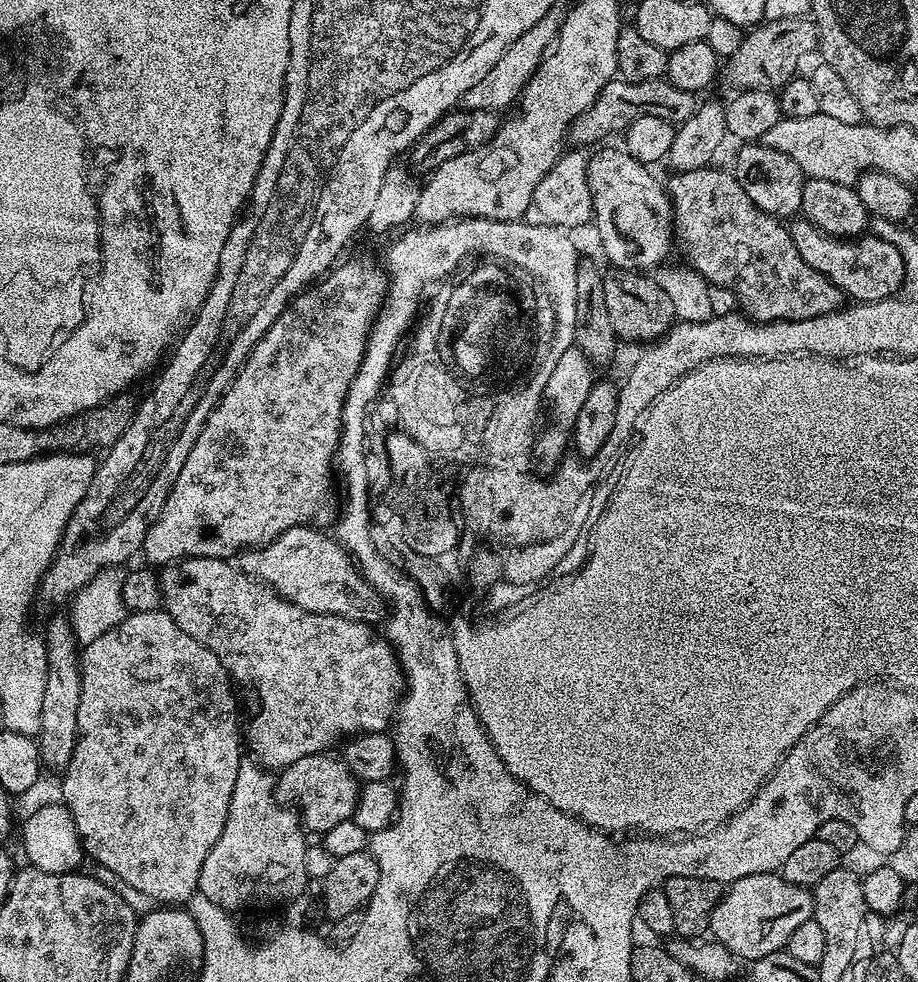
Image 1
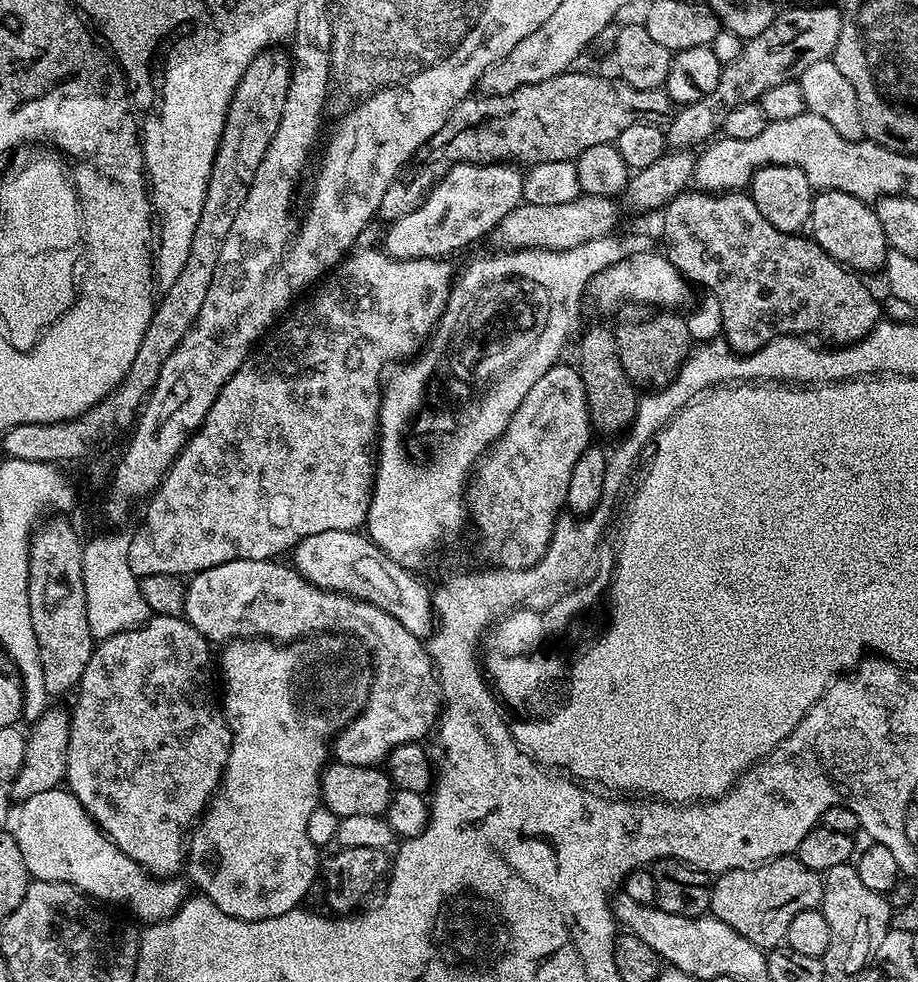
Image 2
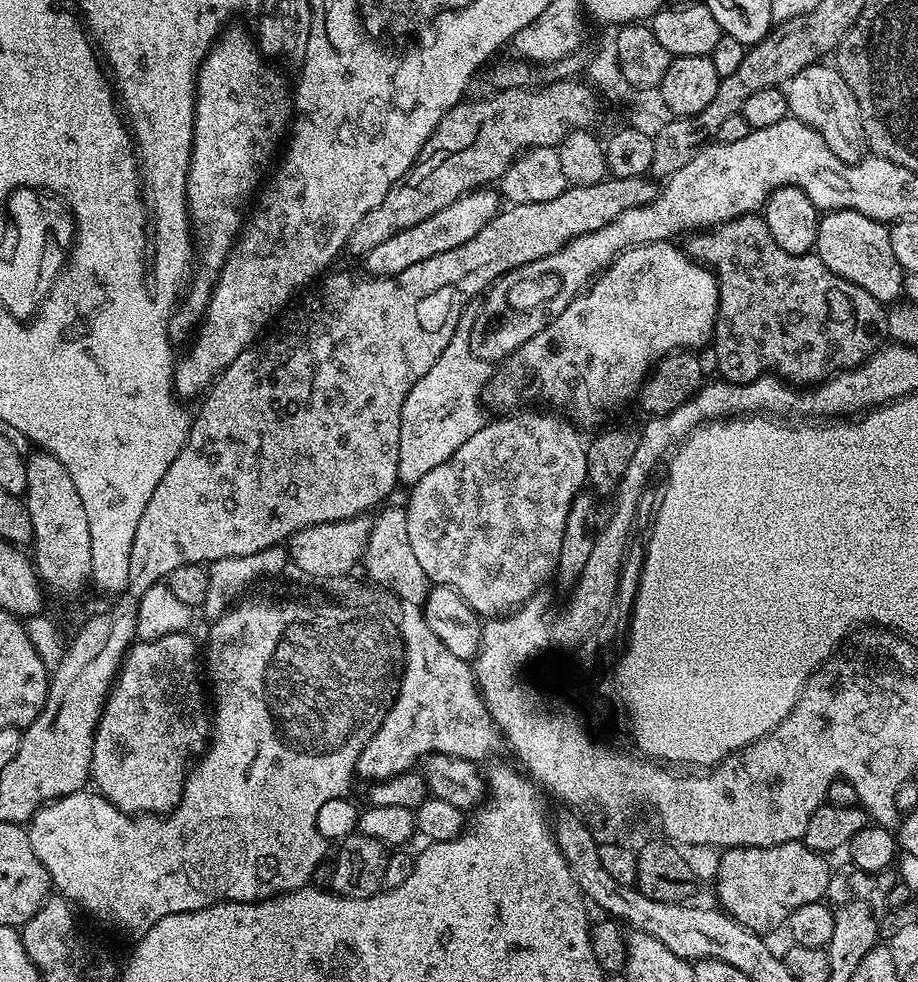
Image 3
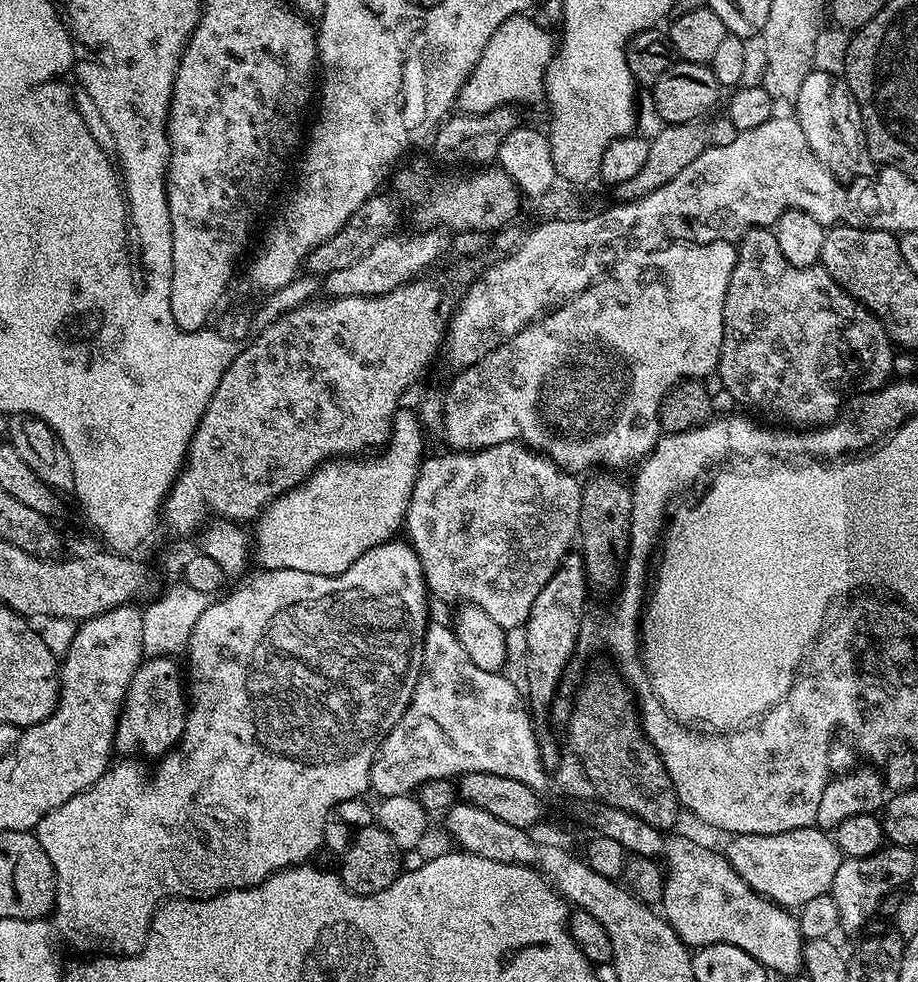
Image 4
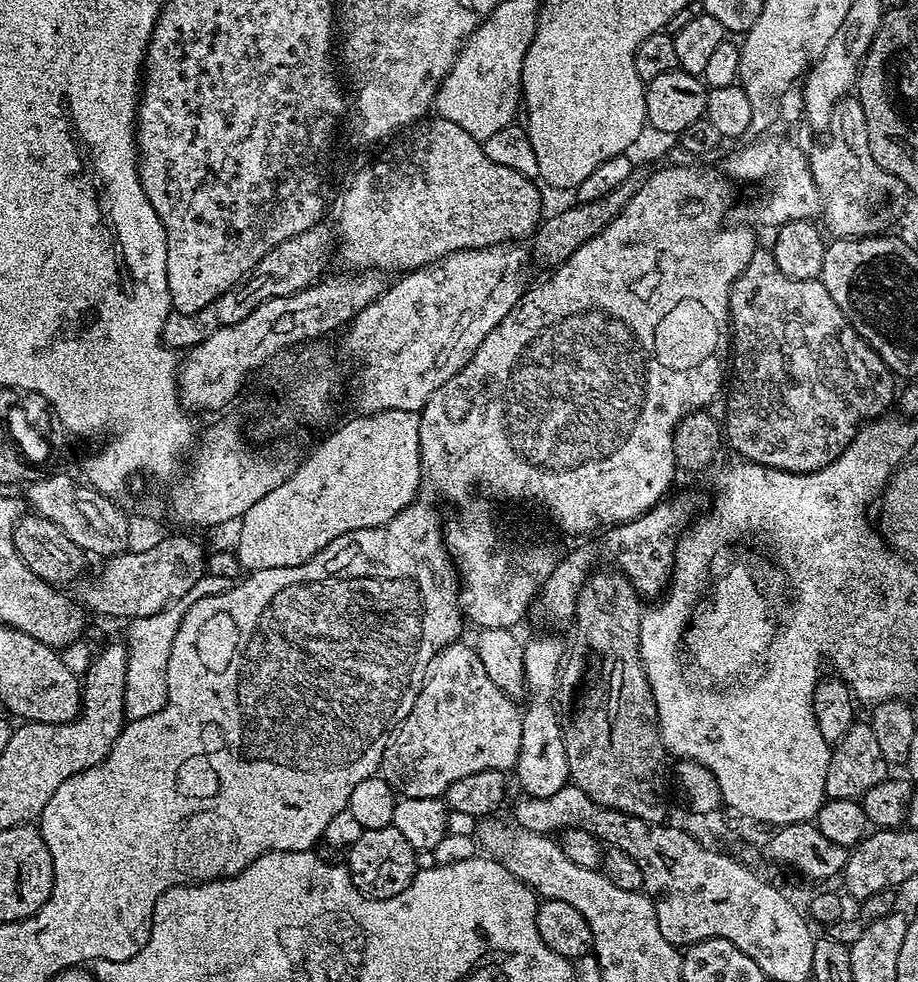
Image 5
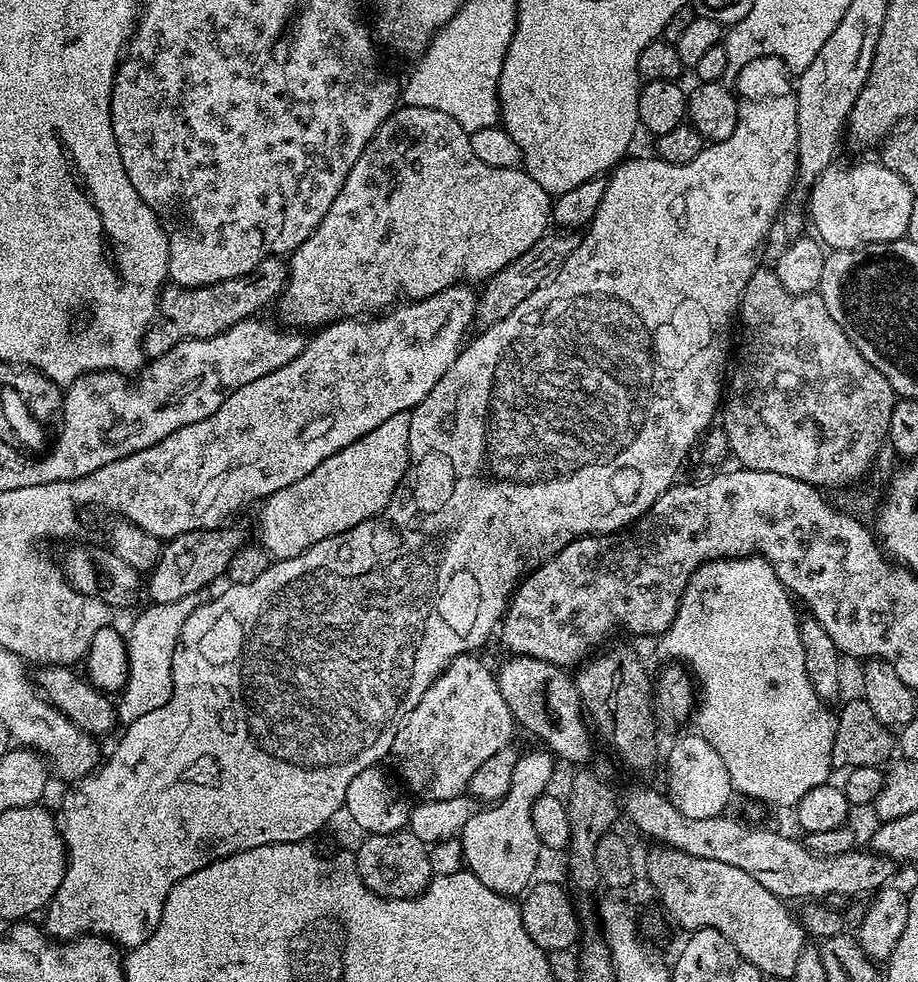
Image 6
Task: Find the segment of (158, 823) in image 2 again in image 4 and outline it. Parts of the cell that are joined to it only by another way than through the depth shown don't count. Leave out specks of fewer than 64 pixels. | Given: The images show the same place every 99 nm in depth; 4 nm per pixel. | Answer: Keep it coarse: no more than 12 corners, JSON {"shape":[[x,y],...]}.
{"shape":[[145,659],[120,709],[121,757],[159,758],[186,726],[186,680]]}

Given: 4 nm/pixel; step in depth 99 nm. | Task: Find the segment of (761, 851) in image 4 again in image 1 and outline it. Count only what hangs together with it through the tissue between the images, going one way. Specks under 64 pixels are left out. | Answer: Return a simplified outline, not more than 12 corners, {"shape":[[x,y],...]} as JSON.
{"shape":[[775,872],[727,885],[710,936],[737,960],[781,951],[813,916]]}

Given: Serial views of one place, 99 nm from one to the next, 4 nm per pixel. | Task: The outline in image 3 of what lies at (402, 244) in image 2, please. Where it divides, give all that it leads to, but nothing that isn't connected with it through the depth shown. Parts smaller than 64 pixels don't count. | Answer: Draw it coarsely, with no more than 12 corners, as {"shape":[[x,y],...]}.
{"shape":[[485,186],[363,257],[373,276],[396,277],[470,242],[502,208]]}

